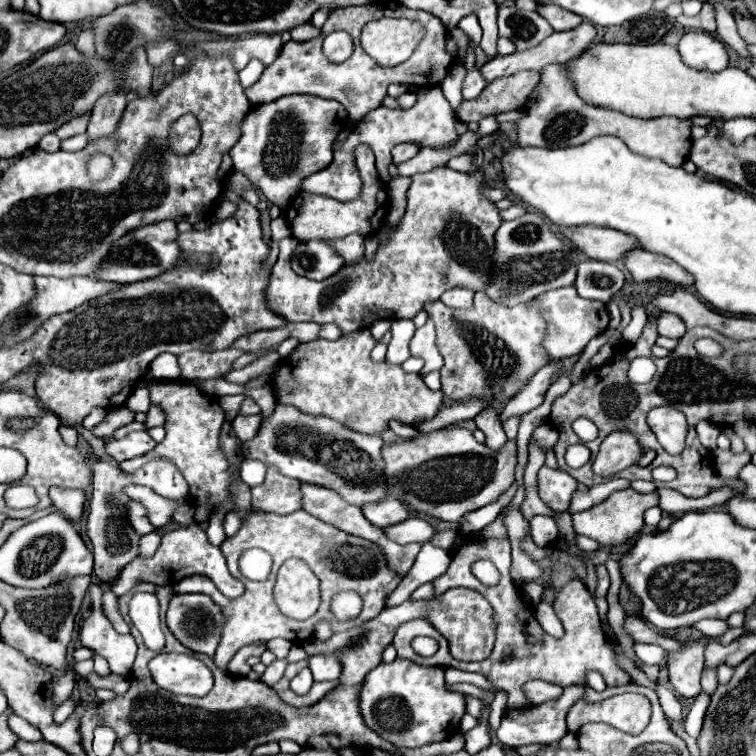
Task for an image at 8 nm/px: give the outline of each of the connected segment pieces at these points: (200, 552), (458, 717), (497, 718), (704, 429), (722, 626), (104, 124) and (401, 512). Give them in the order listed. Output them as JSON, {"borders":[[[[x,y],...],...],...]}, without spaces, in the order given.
{"borders":[[[[192,523],[188,527],[180,527],[176,531],[164,533],[162,545],[158,547],[158,551],[152,557],[148,557],[148,559],[136,557],[136,561],[130,561],[120,571],[120,577],[116,577],[116,585],[112,585],[112,593],[120,597],[120,595],[128,593],[132,589],[132,585],[140,583],[140,581],[150,581],[150,583],[156,583],[156,585],[168,585],[172,581],[176,583],[176,581],[190,577],[190,575],[210,577],[216,583],[216,587],[229,598],[236,598],[242,595],[245,590],[243,583],[230,575],[222,551],[218,547],[210,545],[210,541],[208,541],[208,537],[206,537],[206,533],[200,525]]],[[[396,657],[392,663],[380,663],[368,673],[360,691],[360,709],[366,725],[382,739],[396,747],[422,747],[450,737],[450,727],[452,735],[458,733],[466,713],[466,695],[446,689],[440,667],[422,667]]],[[[499,691],[495,695],[494,701],[490,704],[489,725],[490,730],[495,732],[501,723],[502,715],[504,715],[507,708],[507,693]]],[[[700,421],[696,425],[696,429],[700,429],[700,442],[706,449],[714,451],[717,448],[717,438],[720,435],[720,427],[712,421]]],[[[704,619],[704,621],[698,621],[694,625],[698,631],[702,631],[706,637],[720,637],[722,633],[726,633],[728,629],[728,623],[726,621],[720,621],[720,619]]],[[[116,91],[100,97],[100,101],[96,101],[92,109],[92,119],[86,129],[90,139],[98,139],[114,133],[124,107],[126,107],[126,91]]],[[[388,497],[386,501],[380,503],[370,503],[362,507],[364,517],[374,523],[376,527],[388,527],[388,525],[396,525],[400,521],[406,521],[408,517],[412,517],[414,513],[400,503],[396,497]]]]}

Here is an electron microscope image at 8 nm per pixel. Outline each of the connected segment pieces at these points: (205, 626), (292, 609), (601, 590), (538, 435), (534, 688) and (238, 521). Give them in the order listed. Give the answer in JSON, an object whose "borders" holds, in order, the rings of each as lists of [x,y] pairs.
{"borders":[[[[200,593],[174,595],[166,615],[170,631],[182,645],[210,657],[218,647],[222,625],[220,607],[212,603],[208,595]]],[[[288,559],[278,570],[274,599],[286,617],[308,619],[318,609],[320,581],[304,561]]],[[[596,567],[598,571],[598,595],[606,595],[608,593],[608,587],[610,587],[610,577],[608,577],[608,571],[606,567]]],[[[542,423],[542,425],[534,431],[532,439],[542,447],[542,451],[546,451],[548,447],[554,447],[554,443],[558,441],[558,433],[556,433],[556,429],[554,429],[550,423]]],[[[528,681],[524,685],[524,693],[526,697],[534,703],[534,705],[542,705],[546,701],[552,701],[552,699],[558,699],[562,695],[562,687],[558,685],[546,685],[544,681]]],[[[232,511],[232,513],[228,513],[226,517],[224,517],[224,533],[230,537],[232,533],[236,533],[238,529],[240,529],[240,525],[242,525],[242,513],[238,513],[238,511]]]]}

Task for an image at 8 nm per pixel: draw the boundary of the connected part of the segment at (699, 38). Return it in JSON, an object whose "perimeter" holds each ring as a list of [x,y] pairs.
{"perimeter":[[[688,31],[678,43],[678,51],[682,61],[692,69],[722,71],[728,67],[728,51],[724,43],[704,31]]]}

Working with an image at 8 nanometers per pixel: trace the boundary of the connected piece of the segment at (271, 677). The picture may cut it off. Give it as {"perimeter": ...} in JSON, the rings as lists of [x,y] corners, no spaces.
{"perimeter":[[[278,659],[278,661],[274,661],[270,667],[266,667],[266,671],[264,671],[264,675],[260,677],[266,685],[276,685],[280,679],[282,679],[282,675],[284,675],[284,669],[286,669],[286,665],[288,665],[288,661],[286,659]]]}

